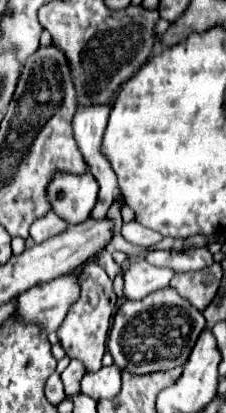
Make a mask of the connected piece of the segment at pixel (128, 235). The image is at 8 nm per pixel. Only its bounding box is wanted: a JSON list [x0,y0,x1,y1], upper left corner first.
[123,222,163,246]

